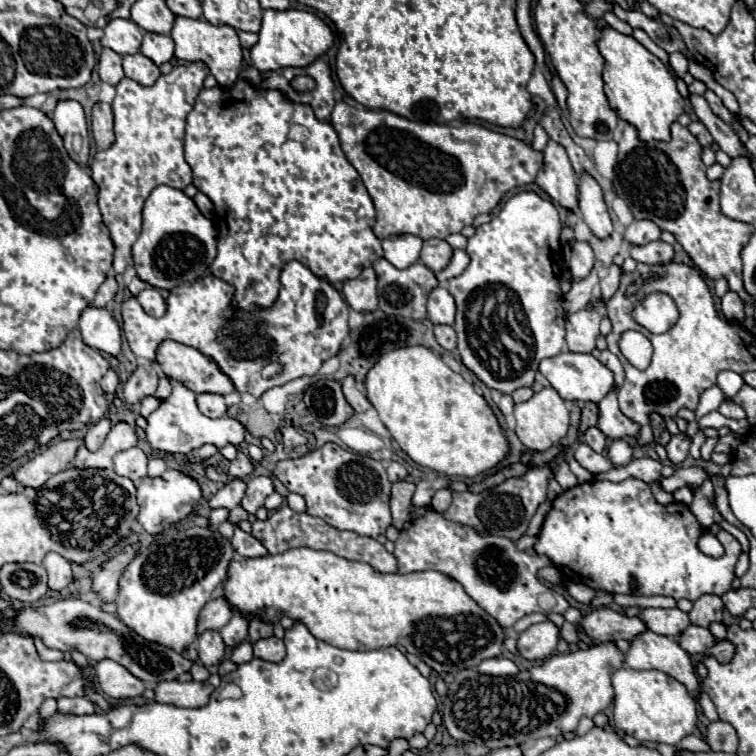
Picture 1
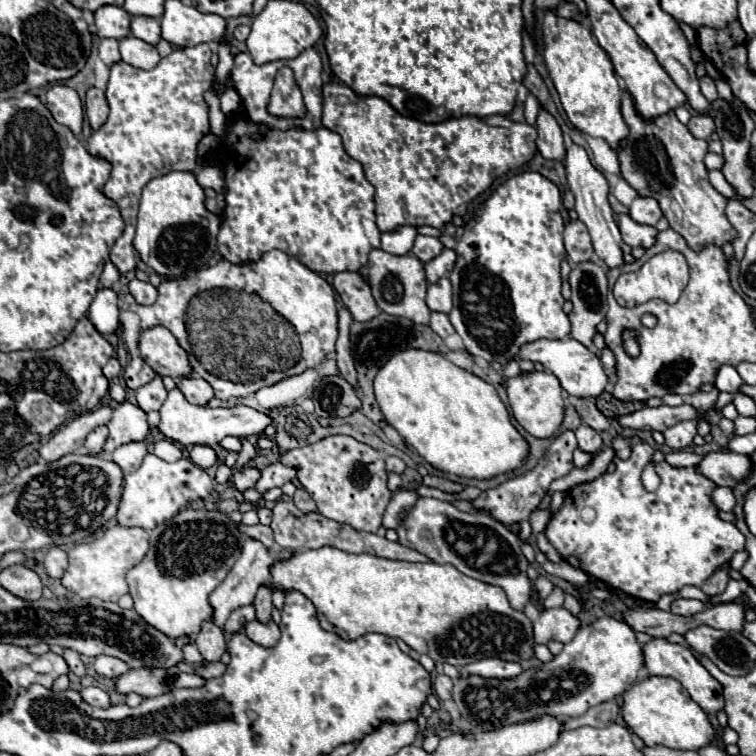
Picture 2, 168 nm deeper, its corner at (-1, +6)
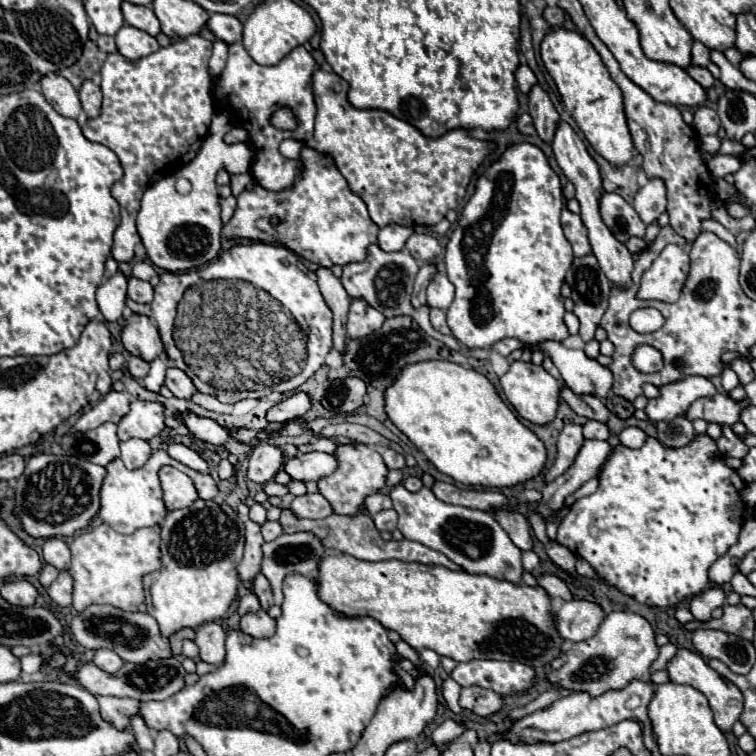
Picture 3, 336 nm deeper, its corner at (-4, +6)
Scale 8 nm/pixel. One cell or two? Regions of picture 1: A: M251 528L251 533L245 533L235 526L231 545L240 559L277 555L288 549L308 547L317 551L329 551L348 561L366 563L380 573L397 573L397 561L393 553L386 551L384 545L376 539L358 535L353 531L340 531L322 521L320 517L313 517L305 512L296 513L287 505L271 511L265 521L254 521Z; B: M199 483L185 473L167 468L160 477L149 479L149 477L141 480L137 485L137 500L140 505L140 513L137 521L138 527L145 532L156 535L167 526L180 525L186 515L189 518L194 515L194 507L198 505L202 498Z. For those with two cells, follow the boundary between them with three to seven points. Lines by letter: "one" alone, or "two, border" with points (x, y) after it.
A: two, border (251, 533), (261, 544), (269, 554)
B: one

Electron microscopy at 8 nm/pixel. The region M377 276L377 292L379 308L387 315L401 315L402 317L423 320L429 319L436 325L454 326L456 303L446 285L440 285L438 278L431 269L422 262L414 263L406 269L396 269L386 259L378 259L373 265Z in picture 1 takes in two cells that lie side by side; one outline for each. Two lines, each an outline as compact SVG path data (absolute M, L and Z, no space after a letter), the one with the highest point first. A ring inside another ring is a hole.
M383 258L374 262L373 268L378 281L377 292L381 311L387 315L401 315L414 320L427 319L429 293L440 285L431 269L428 269L422 262L414 263L406 269L396 269L394 265Z
M439 285L429 293L427 299L427 319L436 325L454 326L456 303L446 285Z

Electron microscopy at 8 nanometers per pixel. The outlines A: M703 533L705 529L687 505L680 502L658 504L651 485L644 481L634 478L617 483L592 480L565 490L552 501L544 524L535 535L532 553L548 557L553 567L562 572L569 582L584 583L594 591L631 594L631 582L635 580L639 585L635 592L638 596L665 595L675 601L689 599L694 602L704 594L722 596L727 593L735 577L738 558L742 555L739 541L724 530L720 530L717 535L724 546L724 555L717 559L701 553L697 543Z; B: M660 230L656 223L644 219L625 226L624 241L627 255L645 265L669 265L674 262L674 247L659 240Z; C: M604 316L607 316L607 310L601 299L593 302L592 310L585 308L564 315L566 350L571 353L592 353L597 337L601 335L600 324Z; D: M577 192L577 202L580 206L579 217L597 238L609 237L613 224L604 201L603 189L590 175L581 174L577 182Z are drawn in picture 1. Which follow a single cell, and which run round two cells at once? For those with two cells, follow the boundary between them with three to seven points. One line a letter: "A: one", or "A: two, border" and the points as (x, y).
A: one
B: two, border (658, 240), (651, 240), (646, 244), (626, 245)
C: one
D: one

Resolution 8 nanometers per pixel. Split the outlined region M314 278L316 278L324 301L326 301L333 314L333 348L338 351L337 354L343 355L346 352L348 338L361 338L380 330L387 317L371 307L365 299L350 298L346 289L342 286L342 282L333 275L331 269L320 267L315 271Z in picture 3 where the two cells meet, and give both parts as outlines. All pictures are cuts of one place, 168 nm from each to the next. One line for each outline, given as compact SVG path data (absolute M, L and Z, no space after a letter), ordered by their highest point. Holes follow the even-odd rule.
M320 267L315 271L314 278L333 314L333 348L338 351L337 354L343 355L348 340L346 325L350 310L350 295L331 269Z
M351 298L346 325L348 338L355 339L370 335L387 319L380 311L371 307L363 298Z

